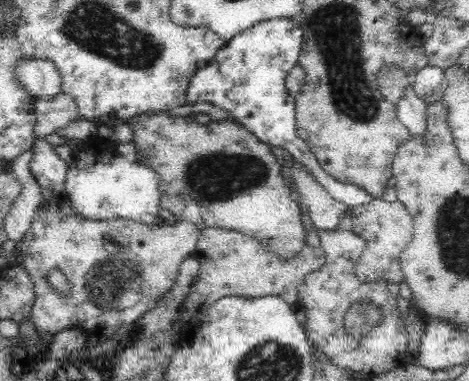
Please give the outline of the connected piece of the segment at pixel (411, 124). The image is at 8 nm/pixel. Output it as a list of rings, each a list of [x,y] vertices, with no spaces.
[[[408,87],[396,105],[398,118],[408,129],[409,137],[424,140],[427,131],[427,103],[416,96],[413,87]]]

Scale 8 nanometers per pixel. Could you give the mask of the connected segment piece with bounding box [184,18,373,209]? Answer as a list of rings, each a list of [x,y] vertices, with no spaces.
[[[272,19],[255,24],[231,38],[204,68],[196,70],[188,88],[184,105],[210,102],[228,110],[229,116],[253,132],[262,142],[288,150],[295,162],[304,165],[307,172],[326,190],[329,196],[353,209],[373,200],[362,188],[343,184],[318,165],[314,153],[297,135],[295,97],[286,91],[284,78],[297,65],[303,44],[303,32],[296,19]]]

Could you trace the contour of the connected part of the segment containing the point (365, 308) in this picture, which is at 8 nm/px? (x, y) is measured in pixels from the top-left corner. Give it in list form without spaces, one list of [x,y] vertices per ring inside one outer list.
[[[362,298],[352,303],[345,314],[343,323],[346,333],[355,340],[360,340],[369,335],[371,329],[379,326],[383,321],[384,315],[379,307]]]

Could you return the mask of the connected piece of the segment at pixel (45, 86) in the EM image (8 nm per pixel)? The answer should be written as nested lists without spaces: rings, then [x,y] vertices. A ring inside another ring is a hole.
[[[24,58],[15,68],[15,76],[34,99],[61,93],[61,75],[49,60]]]

